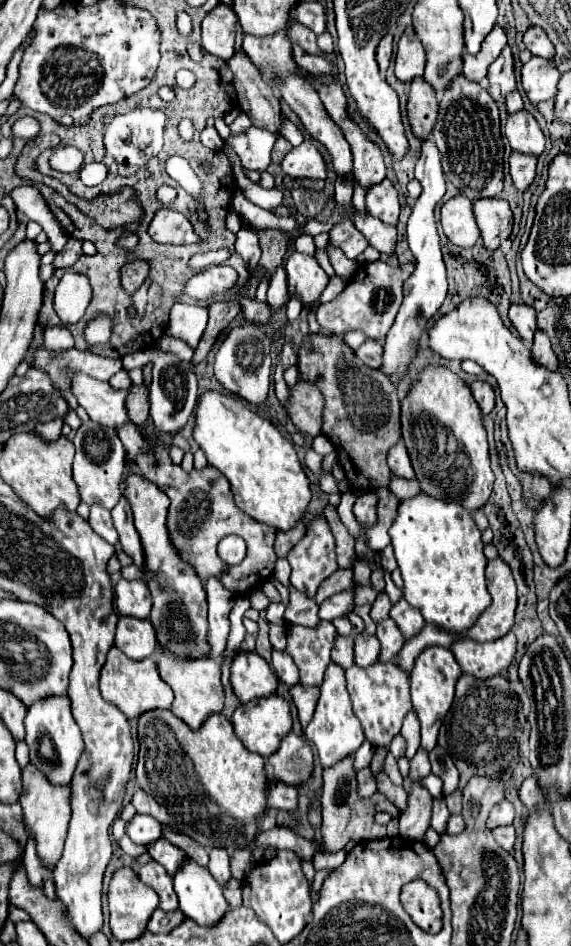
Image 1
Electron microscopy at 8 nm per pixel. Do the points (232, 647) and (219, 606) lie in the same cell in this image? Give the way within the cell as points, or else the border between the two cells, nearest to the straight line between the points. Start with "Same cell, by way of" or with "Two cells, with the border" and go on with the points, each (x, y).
Two cells, with the border (222, 659), (229, 635), (229, 614), (235, 603), (235, 598)

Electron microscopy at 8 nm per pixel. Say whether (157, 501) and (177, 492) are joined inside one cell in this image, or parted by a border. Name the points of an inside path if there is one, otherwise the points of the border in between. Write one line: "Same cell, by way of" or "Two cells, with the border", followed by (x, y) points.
Two cells, with the border (140, 473), (150, 482), (157, 484), (157, 487), (168, 495), (169, 508), (166, 526), (171, 543), (174, 545), (176, 552), (179, 552)

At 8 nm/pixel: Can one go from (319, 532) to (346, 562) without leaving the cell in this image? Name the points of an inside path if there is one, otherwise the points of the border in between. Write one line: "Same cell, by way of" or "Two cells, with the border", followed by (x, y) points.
Two cells, with the border (322, 516), (325, 517), (326, 522), (329, 524), (330, 530), (334, 535), (335, 551), (337, 554), (337, 563), (339, 567)

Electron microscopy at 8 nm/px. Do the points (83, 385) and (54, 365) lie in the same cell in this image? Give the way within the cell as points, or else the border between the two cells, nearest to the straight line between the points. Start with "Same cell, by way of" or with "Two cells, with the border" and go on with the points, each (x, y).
Two cells, with the border (79, 405), (78, 399), (71, 387), (71, 379), (75, 376), (75, 373), (87, 374), (96, 380), (109, 381)

